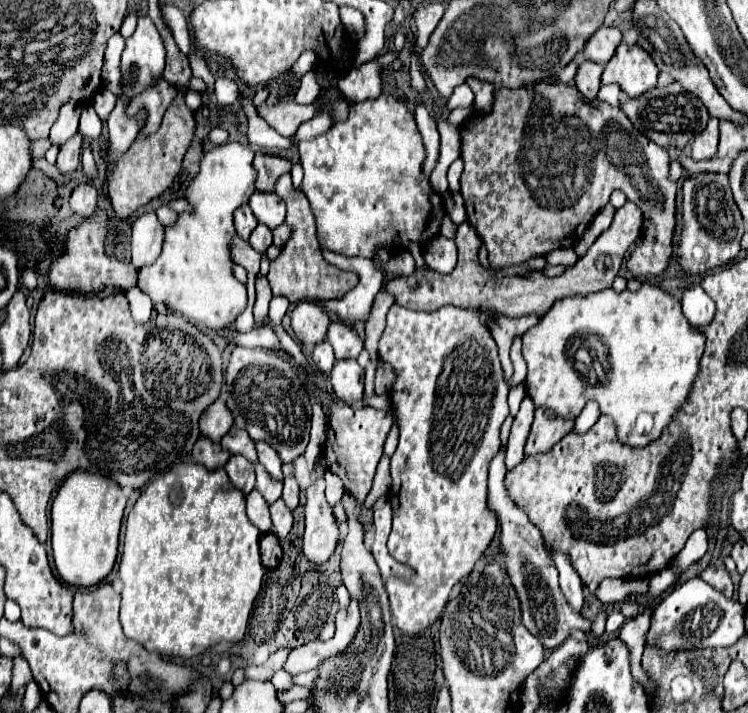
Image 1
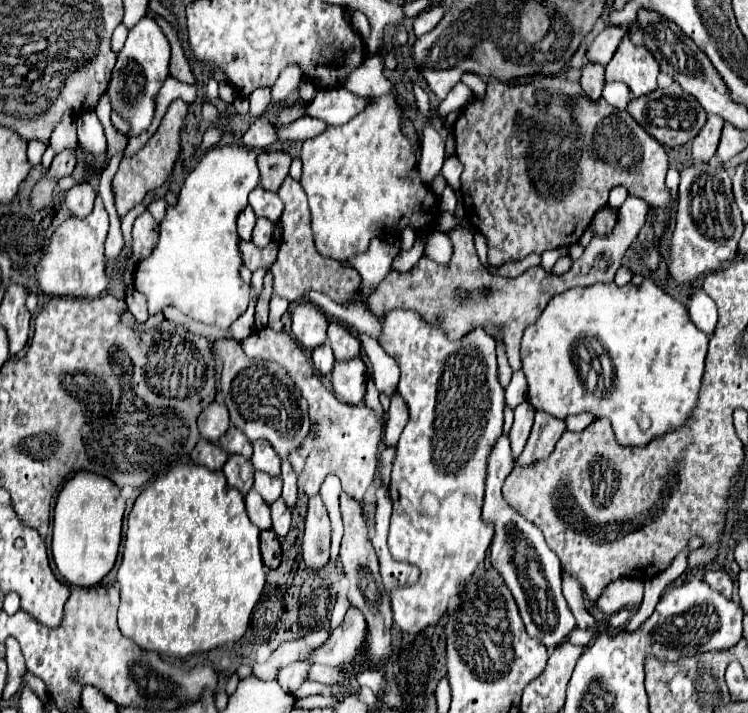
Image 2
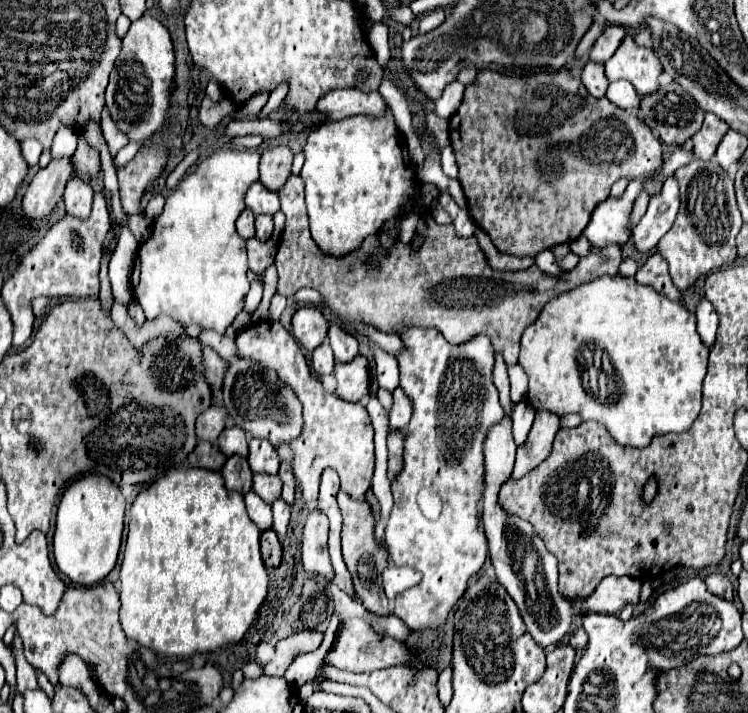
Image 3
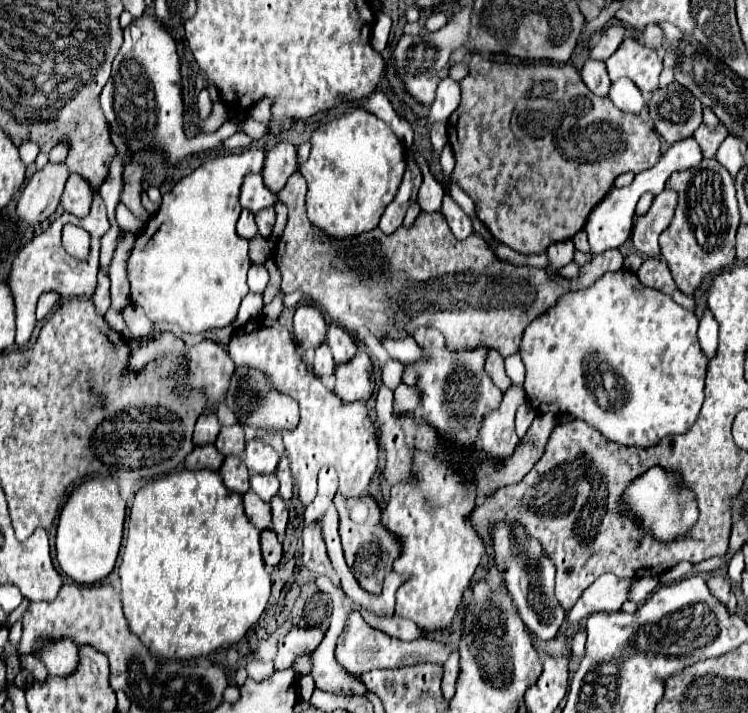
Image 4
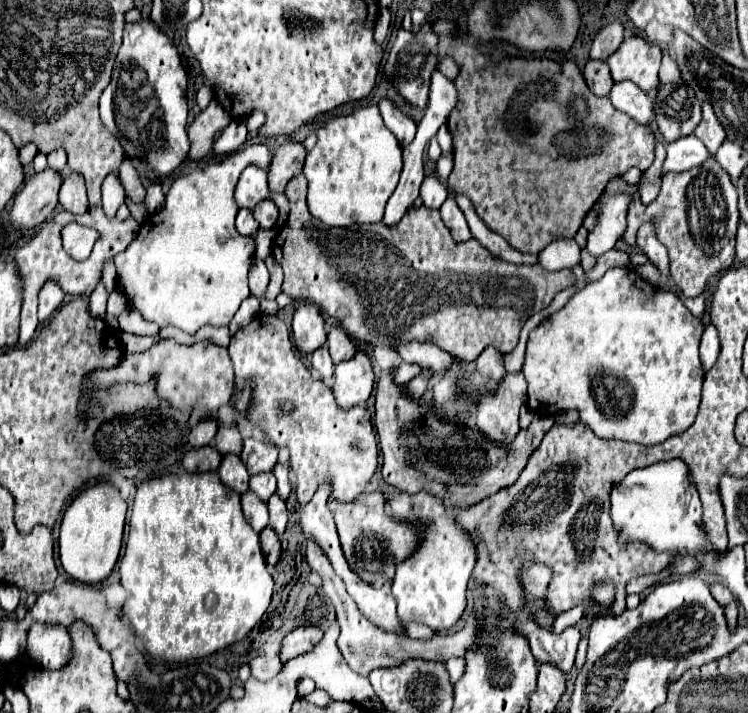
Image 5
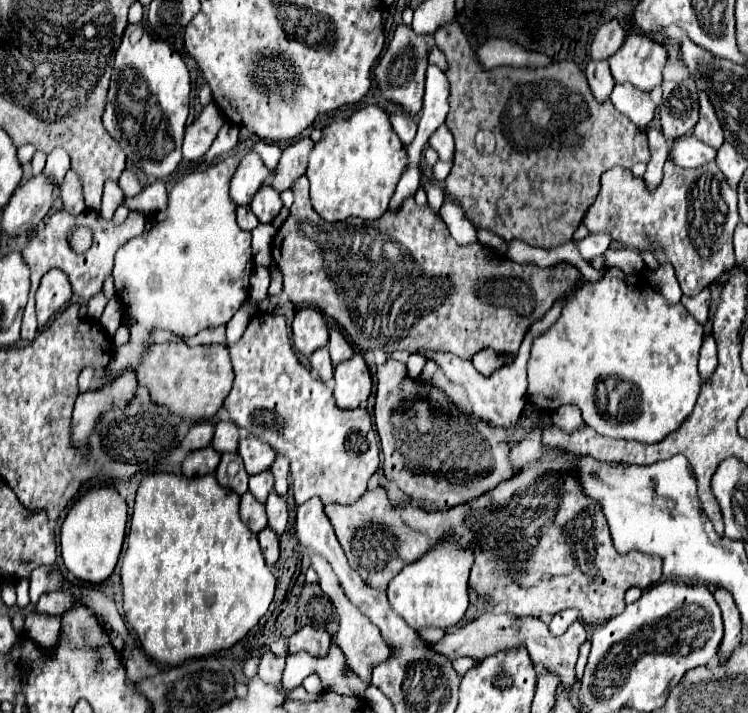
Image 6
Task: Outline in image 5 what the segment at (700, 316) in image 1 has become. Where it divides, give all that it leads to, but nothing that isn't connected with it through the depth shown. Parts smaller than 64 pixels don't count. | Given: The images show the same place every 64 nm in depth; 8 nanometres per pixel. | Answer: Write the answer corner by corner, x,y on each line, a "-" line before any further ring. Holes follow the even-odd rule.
708,324
704,328
702,342
700,342
700,362
704,372
708,372
716,364
716,358
718,358
718,334
716,334
716,328

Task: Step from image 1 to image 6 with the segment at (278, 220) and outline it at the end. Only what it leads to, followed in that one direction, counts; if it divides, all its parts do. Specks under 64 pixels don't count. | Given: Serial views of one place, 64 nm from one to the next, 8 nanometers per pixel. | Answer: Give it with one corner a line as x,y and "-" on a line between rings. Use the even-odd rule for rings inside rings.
250,150
238,164
232,180
230,180
230,198
234,200
234,204
238,206
246,206
252,200
252,194
256,194
256,190
268,180
270,170
264,166
264,162
260,160
260,156

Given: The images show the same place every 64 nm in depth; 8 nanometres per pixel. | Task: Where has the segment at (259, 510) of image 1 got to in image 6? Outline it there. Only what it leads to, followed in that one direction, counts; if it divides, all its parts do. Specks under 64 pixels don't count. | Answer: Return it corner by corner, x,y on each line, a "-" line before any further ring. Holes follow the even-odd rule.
250,492
242,494
240,516
242,516
244,524
246,524
254,534
258,534
260,530
266,528
266,512
264,512
264,504
260,504
256,498
252,498

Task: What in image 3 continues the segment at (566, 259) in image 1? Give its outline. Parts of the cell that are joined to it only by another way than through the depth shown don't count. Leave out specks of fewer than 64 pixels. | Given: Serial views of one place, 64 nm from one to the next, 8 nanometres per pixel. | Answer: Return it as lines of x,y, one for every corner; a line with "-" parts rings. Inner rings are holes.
544,250
544,252
540,252
540,254
536,256
536,266
542,268
546,274
552,274
552,276
562,276
562,274
564,274
562,268
558,266
554,254
552,254
550,250

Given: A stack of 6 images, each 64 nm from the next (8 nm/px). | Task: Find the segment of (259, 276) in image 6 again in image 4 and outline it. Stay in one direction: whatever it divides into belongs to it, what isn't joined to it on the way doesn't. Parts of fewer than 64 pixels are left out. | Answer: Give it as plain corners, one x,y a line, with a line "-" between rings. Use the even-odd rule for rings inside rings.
251,265
247,274
250,291
263,293
269,281
269,274
264,265

